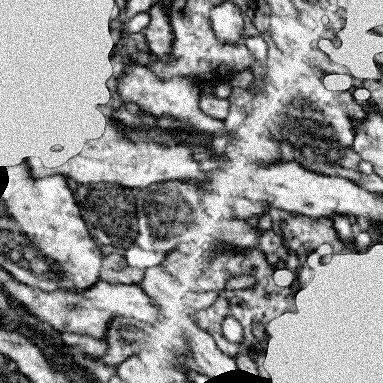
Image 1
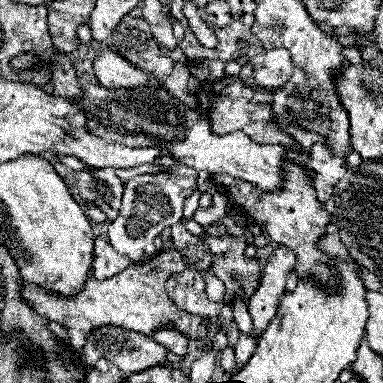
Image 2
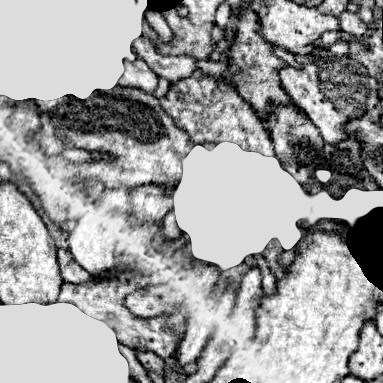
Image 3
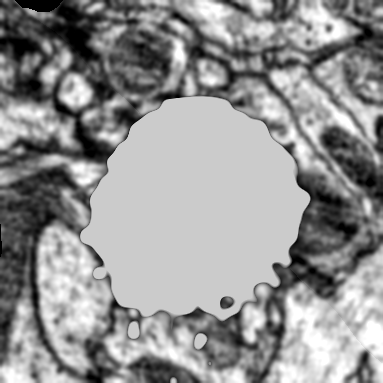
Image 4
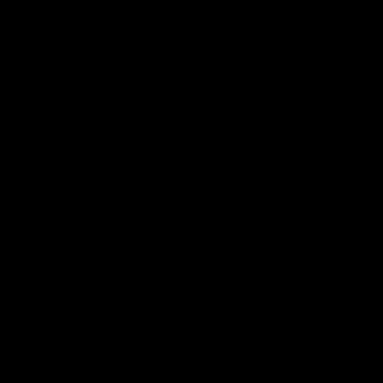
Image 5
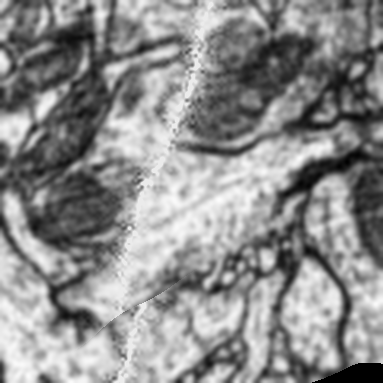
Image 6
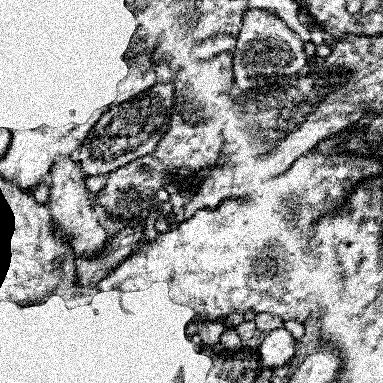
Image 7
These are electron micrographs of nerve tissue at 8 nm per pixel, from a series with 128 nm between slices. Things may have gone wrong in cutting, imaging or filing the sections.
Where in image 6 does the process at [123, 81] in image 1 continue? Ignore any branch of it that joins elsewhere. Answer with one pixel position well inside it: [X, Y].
[326, 113]

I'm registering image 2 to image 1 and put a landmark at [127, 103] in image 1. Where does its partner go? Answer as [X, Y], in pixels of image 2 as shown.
[117, 89]

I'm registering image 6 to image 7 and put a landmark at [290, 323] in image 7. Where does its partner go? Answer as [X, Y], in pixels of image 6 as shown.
[275, 253]

